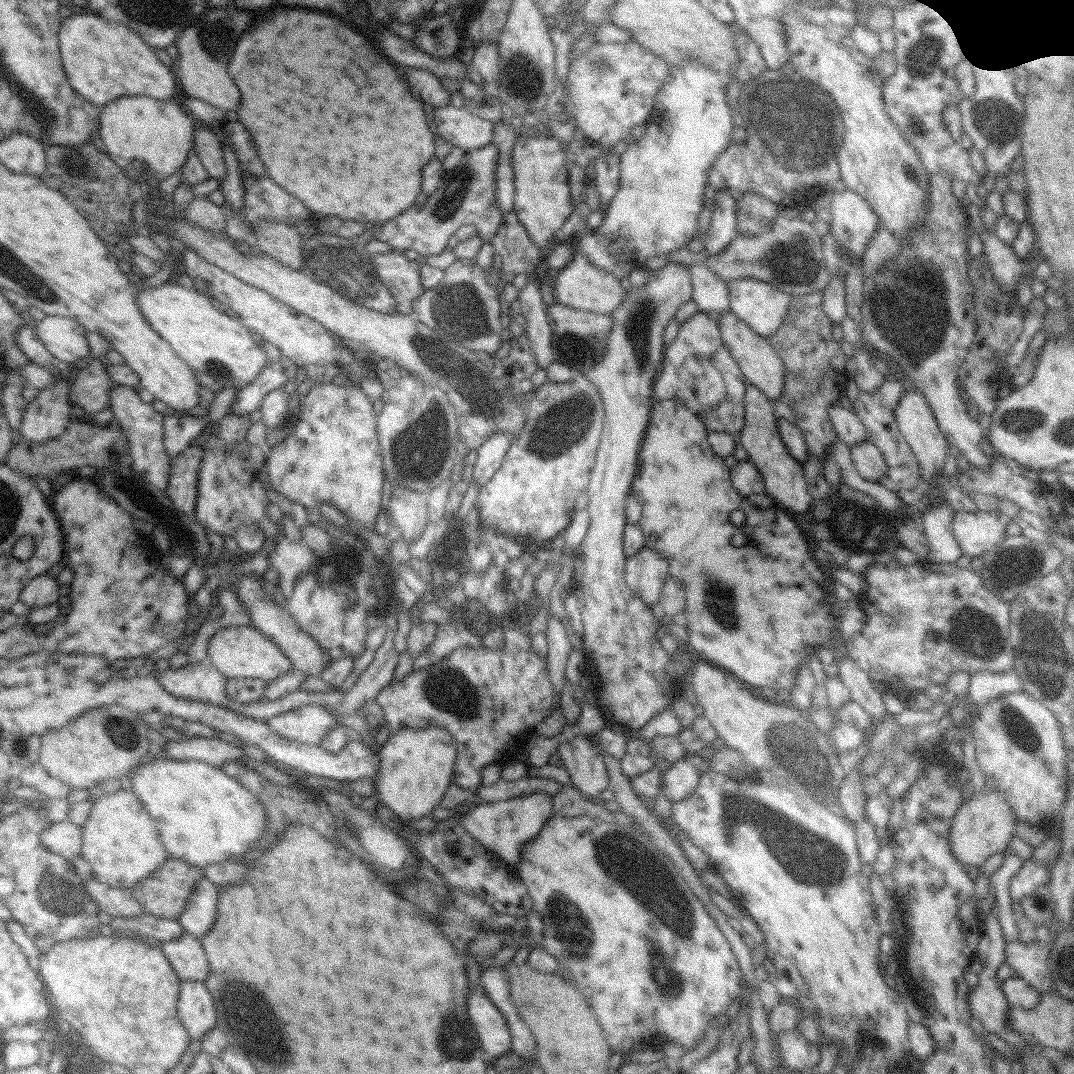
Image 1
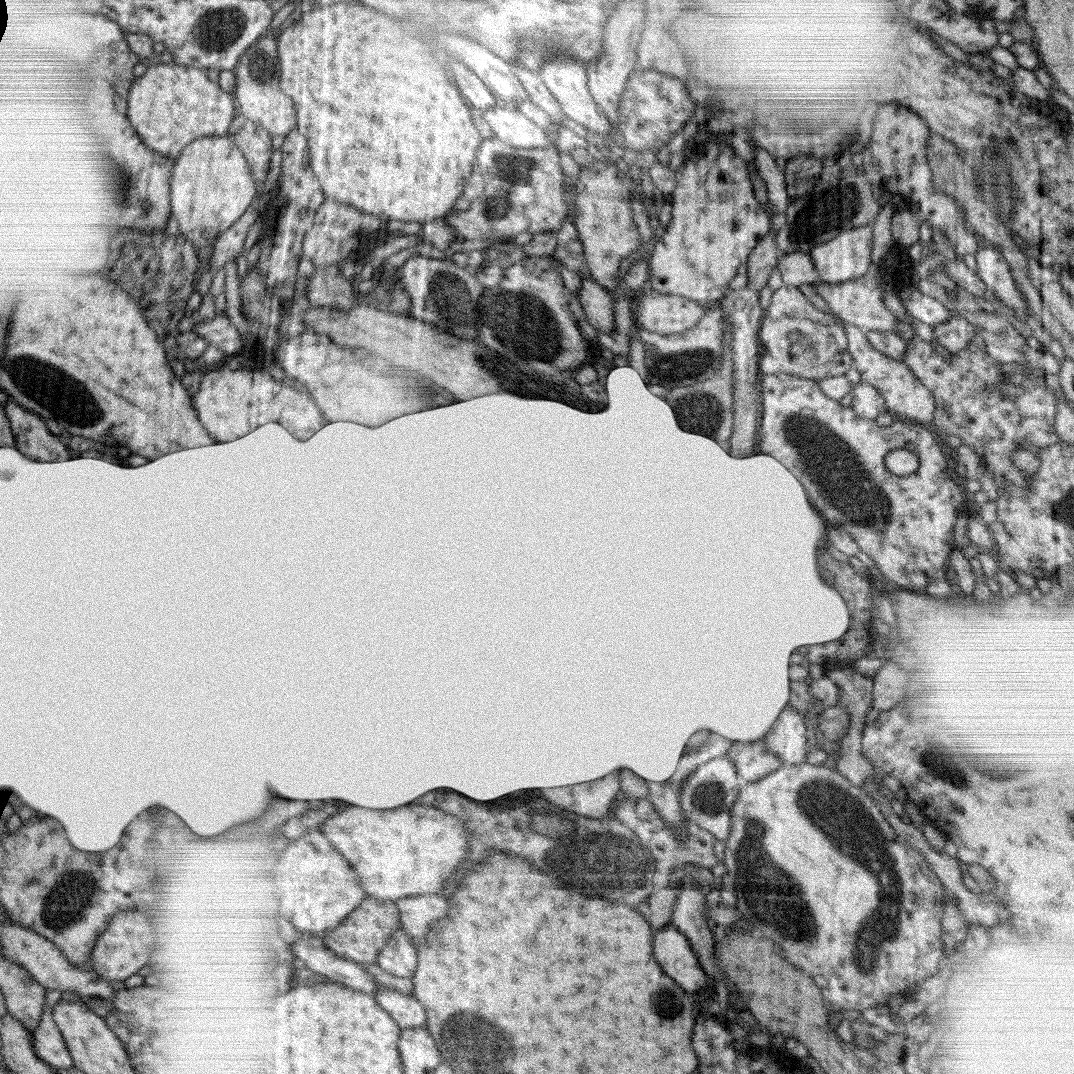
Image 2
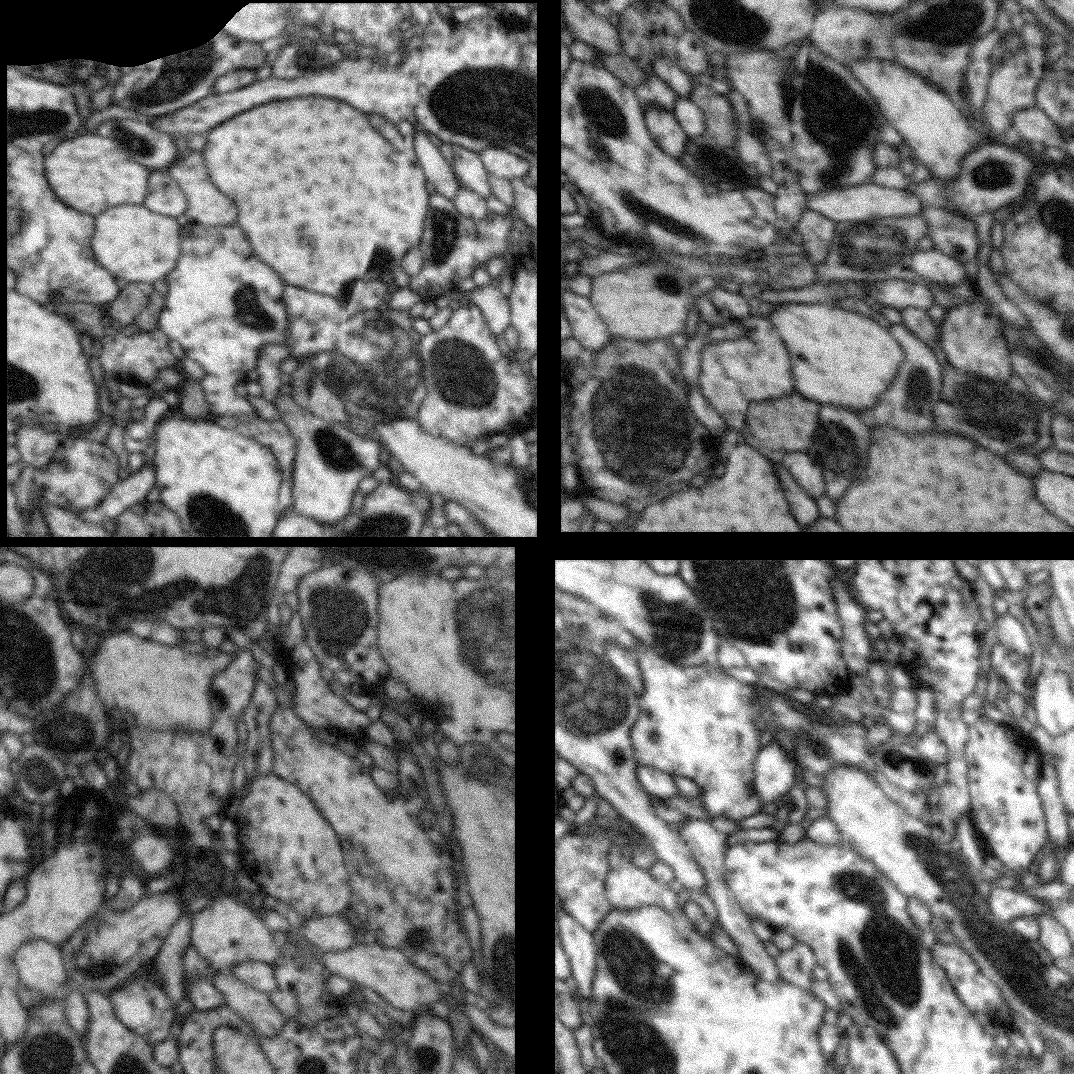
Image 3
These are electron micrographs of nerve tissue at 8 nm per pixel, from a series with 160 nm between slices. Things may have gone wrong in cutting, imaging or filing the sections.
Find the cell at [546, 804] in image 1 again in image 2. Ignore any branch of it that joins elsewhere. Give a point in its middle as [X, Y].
[709, 794]

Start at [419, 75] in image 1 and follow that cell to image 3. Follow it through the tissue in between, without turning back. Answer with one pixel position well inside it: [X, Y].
[436, 169]

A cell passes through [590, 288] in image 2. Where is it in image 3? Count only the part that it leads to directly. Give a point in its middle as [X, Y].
[494, 305]

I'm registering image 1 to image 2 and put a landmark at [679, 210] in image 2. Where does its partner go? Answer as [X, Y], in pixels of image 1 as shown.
[619, 194]

